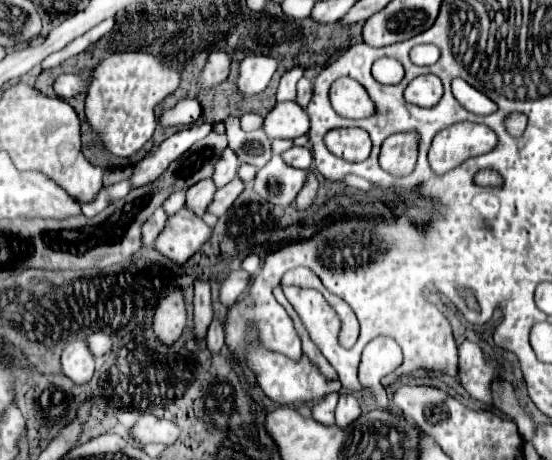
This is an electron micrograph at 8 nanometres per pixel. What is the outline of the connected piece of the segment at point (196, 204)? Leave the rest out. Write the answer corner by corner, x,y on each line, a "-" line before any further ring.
211,178
193,184
193,186
187,190
187,194
185,194
185,206
191,208
191,212
195,212
197,216
203,216
207,204
213,200
215,190
217,190
217,188
215,188
215,184
213,184

